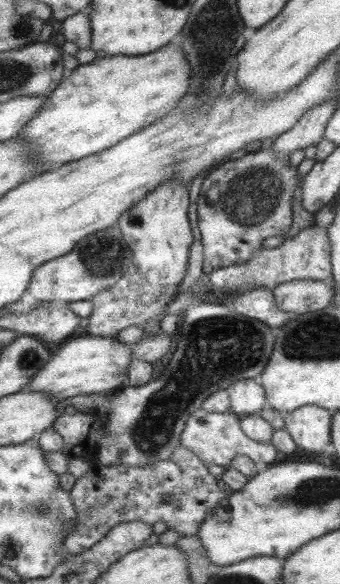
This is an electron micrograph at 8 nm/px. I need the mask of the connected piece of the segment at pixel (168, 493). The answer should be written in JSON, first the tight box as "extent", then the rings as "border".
{"extent":[65,445,228,555],"border":[[[182,445],[176,450],[172,459],[160,461],[156,465],[143,467],[114,465],[111,467],[94,462],[92,468],[78,480],[72,494],[79,509],[80,529],[76,530],[76,534],[68,536],[65,542],[69,552],[76,555],[98,545],[112,532],[114,526],[123,522],[140,521],[148,522],[148,524],[166,522],[169,525],[168,528],[178,530],[182,537],[199,534],[204,521],[219,508],[221,502],[228,496],[222,479],[212,472],[212,467],[208,466],[204,460],[200,460],[196,452]]]}

